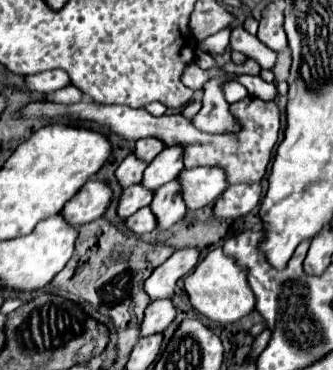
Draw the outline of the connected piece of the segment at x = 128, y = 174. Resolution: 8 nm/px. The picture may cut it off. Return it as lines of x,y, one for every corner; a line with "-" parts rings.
128,155
120,163
120,167
116,171
116,177
118,177
118,181
120,181
122,187
128,187
128,185
134,185
136,181
142,181
142,173
144,173
146,167
148,167
146,161
138,159
136,155

